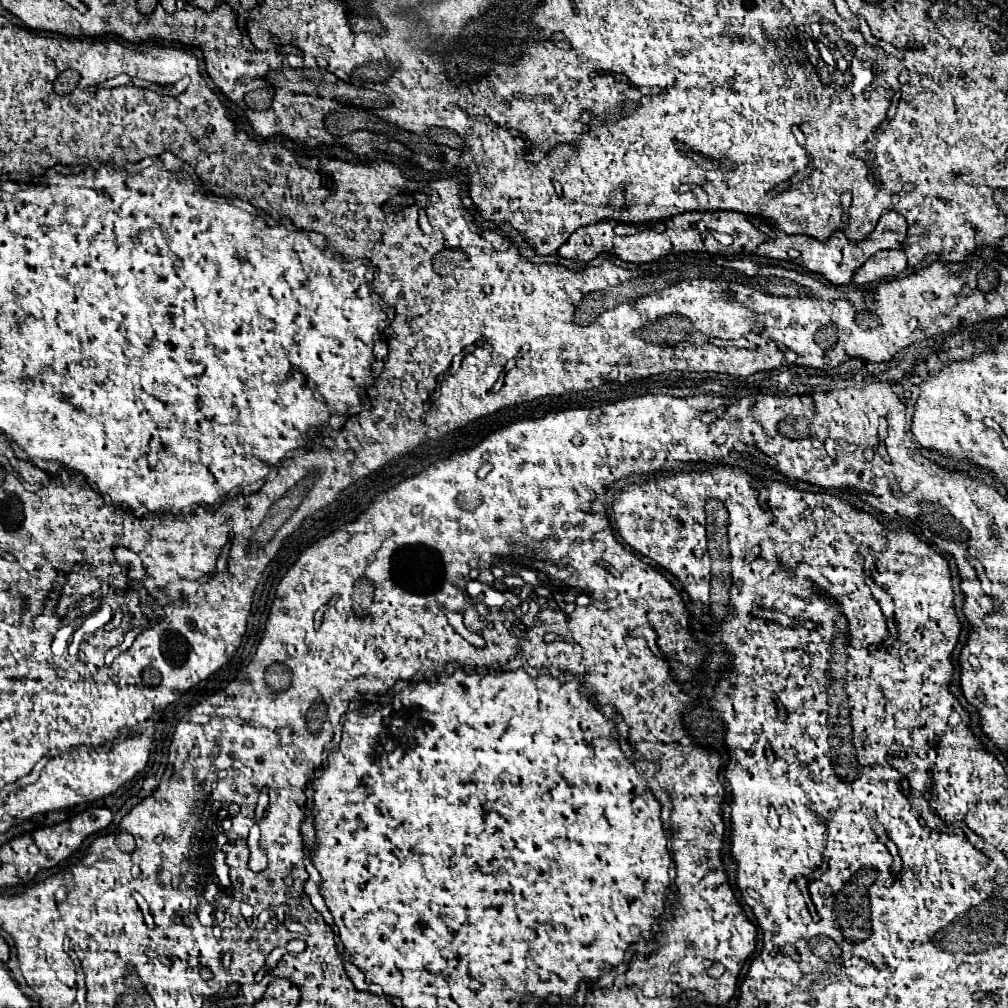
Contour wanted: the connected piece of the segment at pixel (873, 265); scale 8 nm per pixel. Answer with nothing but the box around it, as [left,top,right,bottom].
[852,250,906,286]

